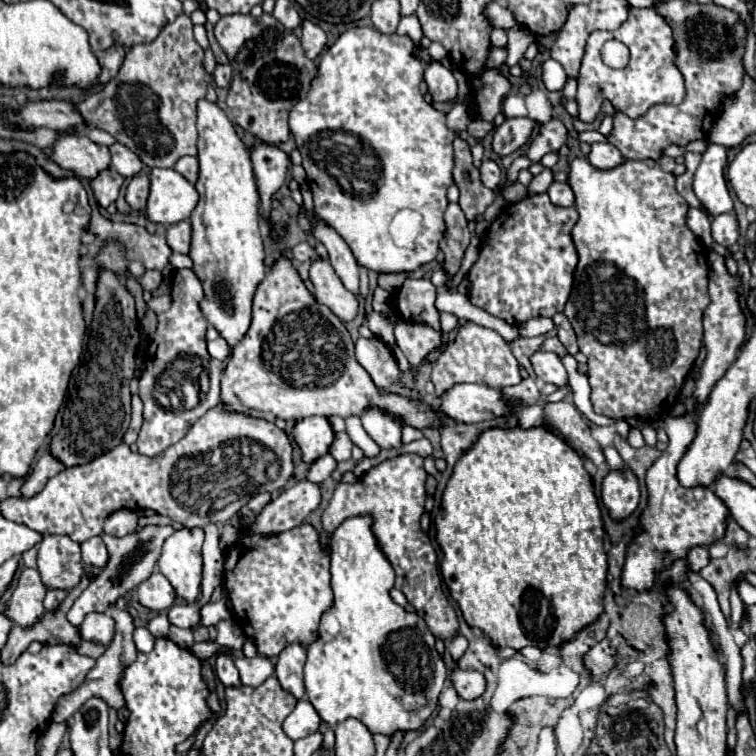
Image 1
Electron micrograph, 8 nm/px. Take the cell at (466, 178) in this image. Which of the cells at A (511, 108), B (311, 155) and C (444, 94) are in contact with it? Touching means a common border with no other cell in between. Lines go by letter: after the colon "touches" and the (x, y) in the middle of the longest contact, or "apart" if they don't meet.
A: apart
B: touches (453, 159)
C: apart

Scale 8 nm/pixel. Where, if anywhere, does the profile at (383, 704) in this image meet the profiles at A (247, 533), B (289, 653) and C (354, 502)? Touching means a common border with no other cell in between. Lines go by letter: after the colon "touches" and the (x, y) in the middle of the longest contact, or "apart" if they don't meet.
A: touches (332, 602)
B: touches (303, 673)
C: touches (376, 540)

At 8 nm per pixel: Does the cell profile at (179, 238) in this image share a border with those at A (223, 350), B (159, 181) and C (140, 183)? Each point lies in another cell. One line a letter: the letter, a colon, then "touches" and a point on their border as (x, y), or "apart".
A: apart
B: touches (177, 221)
C: apart

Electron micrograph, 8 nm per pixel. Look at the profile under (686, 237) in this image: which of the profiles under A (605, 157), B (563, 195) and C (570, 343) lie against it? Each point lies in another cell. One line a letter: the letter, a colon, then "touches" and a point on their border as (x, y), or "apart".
A: touches (603, 169)
B: touches (572, 191)
C: touches (576, 336)

